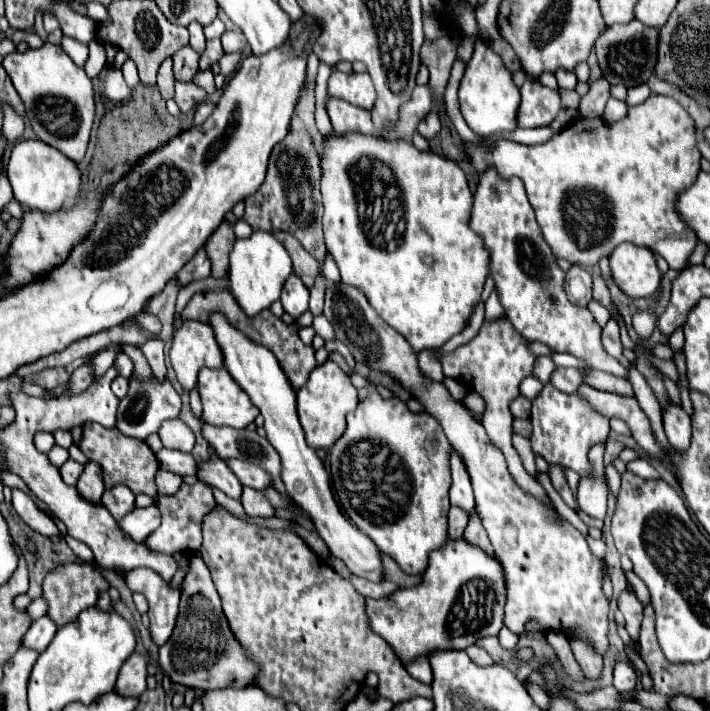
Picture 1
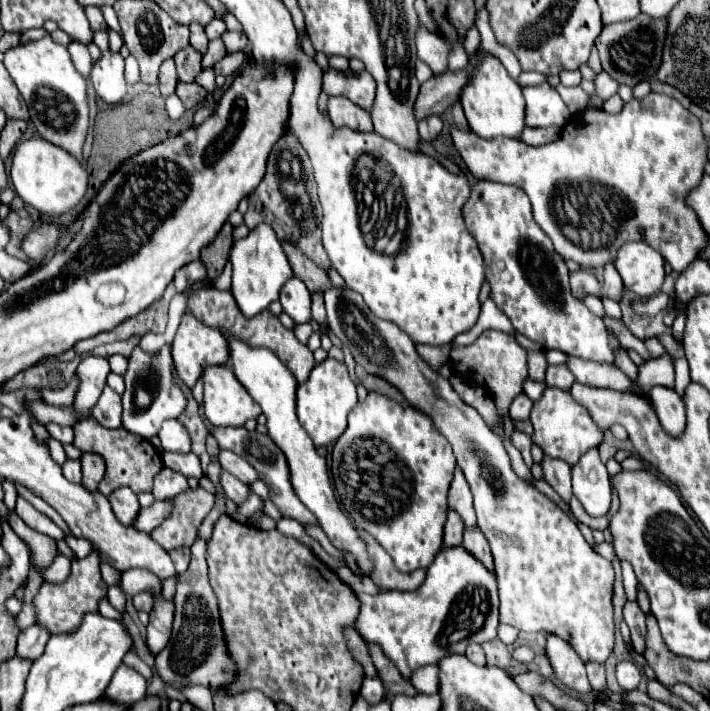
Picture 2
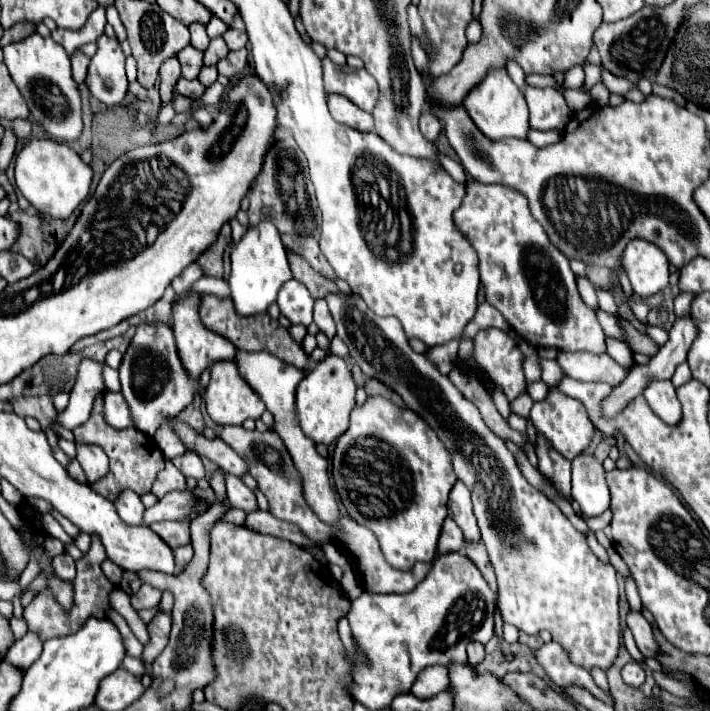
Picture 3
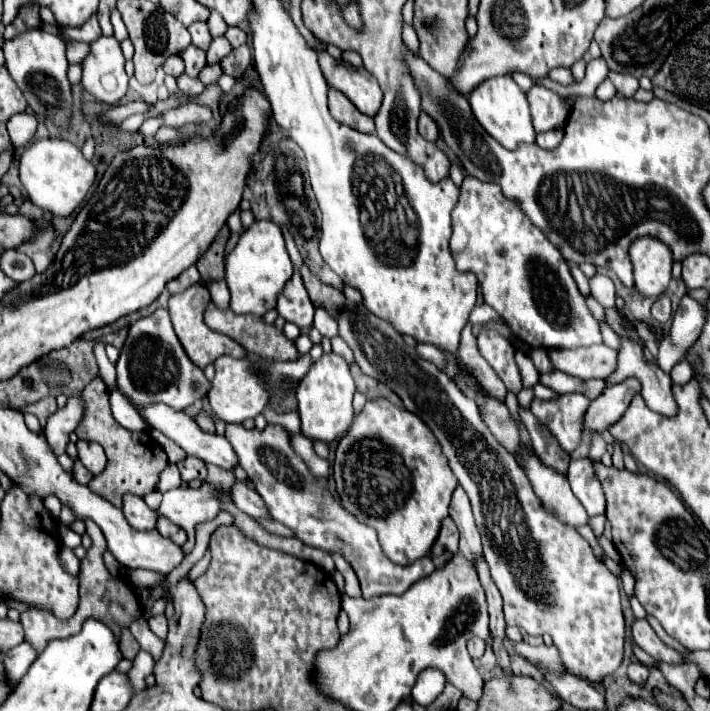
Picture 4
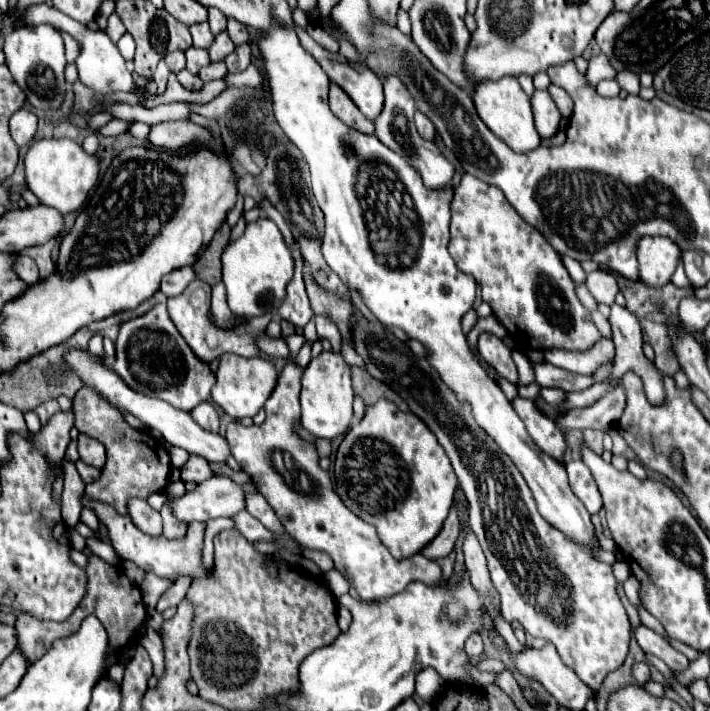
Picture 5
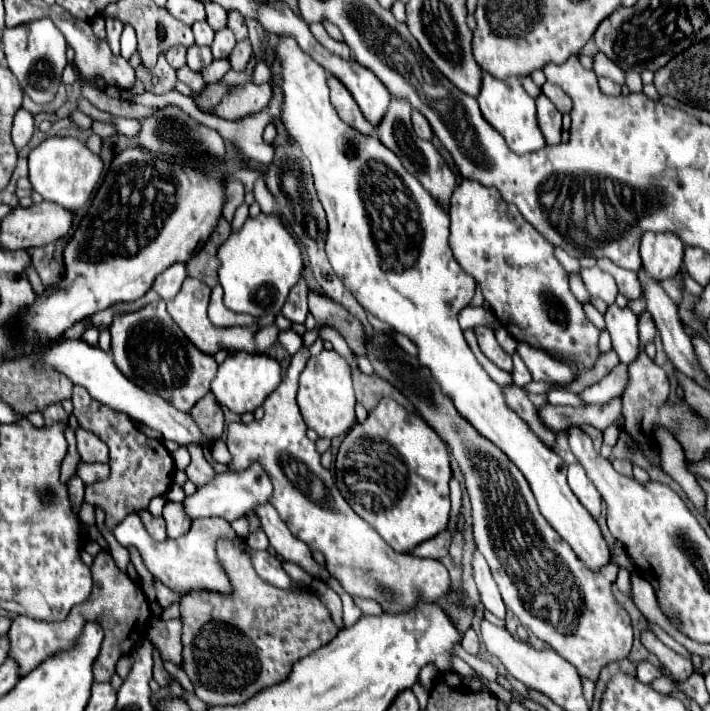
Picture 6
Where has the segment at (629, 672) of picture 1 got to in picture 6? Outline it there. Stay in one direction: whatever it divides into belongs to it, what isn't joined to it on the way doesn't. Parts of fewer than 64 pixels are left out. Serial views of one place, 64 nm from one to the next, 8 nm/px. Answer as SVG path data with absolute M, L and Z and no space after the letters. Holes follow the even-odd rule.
M640 662L636 668L636 676L638 680L642 680L644 684L650 684L652 680L664 676L664 670L660 666L654 666L652 662Z

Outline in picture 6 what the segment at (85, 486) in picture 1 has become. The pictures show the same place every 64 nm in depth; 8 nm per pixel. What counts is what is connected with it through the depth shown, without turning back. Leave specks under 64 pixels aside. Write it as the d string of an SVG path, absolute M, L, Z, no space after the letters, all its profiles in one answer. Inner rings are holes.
M76 428L78 452L84 462L108 462L108 446L92 432L84 428Z

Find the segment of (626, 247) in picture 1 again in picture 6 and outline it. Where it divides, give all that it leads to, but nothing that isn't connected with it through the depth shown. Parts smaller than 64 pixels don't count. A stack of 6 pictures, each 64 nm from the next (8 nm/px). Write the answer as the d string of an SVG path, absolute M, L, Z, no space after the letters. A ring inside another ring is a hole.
M646 232L642 236L642 266L656 280L674 276L682 266L682 254L684 242L674 232Z

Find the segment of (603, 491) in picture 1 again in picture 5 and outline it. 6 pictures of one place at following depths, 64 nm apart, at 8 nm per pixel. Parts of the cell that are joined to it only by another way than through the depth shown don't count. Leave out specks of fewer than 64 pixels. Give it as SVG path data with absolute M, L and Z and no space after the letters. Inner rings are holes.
M568 462L568 478L570 478L570 488L572 492L582 500L582 504L586 506L586 510L590 514L598 514L602 508L602 496L592 480L590 470L586 468L584 462Z

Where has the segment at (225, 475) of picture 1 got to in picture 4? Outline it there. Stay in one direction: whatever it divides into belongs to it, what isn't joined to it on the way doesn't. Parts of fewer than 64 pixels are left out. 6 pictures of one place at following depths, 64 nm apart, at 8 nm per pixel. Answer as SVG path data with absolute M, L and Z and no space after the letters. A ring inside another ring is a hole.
M236 482L236 484L232 486L232 496L234 496L234 504L236 504L242 512L246 512L248 516L252 516L252 518L256 518L256 520L260 520L260 518L270 518L270 516L268 516L268 508L266 508L262 496L260 496L256 490L248 488L246 484Z

